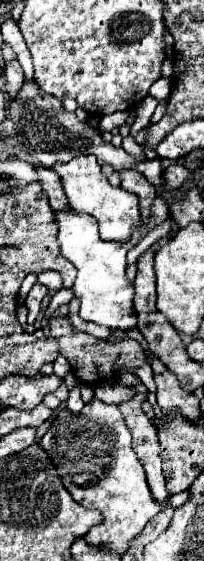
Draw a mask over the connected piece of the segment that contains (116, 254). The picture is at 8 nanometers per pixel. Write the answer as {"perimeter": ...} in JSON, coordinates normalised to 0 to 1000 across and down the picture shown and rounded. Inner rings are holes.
{"perimeter":[[[270,378],[270,392],[289,399],[289,435],[299,456],[319,456],[387,481],[377,499],[358,506],[368,528],[397,535],[397,567],[466,574],[485,581],[525,581],[554,588],[632,592],[672,585],[672,556],[652,553],[662,513],[652,503],[623,499],[623,451],[691,421],[711,421],[711,406],[691,403],[652,428],[632,431],[515,431],[485,424],[485,410],[466,392],[436,392],[436,381],[348,378]]]}

